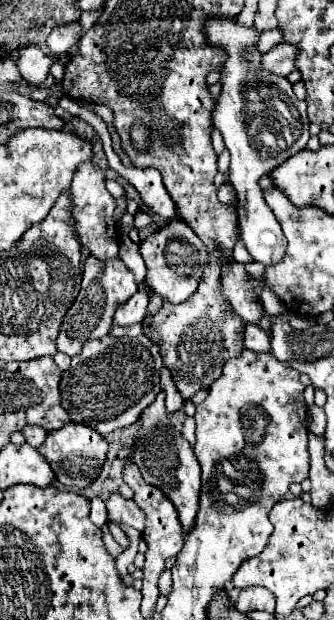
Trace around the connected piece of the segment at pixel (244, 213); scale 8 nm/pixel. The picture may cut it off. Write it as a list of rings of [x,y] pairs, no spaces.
[[[209,19],[207,27],[205,27],[207,39],[209,43],[221,47],[227,51],[227,61],[223,65],[221,71],[221,83],[223,83],[223,91],[221,97],[217,99],[215,111],[213,111],[213,125],[221,131],[225,145],[231,153],[231,165],[229,165],[229,181],[237,191],[237,199],[239,199],[239,207],[237,207],[237,217],[239,217],[239,231],[241,231],[241,239],[247,247],[247,251],[251,253],[251,257],[263,265],[275,265],[283,259],[285,255],[285,247],[287,247],[287,239],[281,231],[279,221],[275,219],[273,211],[269,209],[269,205],[263,199],[263,189],[259,187],[259,179],[267,173],[271,173],[275,167],[279,167],[283,161],[287,161],[289,157],[293,157],[295,153],[303,151],[307,147],[309,141],[309,119],[307,119],[307,111],[305,111],[305,101],[297,99],[291,83],[283,77],[271,77],[269,73],[263,73],[263,69],[259,69],[259,61],[261,61],[261,53],[257,51],[257,39],[259,33],[255,33],[255,29],[239,29],[237,19],[233,21],[225,21],[225,19]]]

